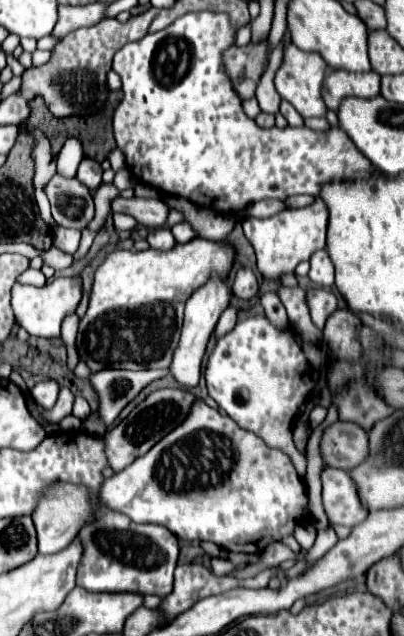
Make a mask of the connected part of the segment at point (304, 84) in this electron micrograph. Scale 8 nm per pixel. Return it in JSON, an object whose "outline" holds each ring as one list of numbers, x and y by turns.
{"outline":[[293,43,285,49,285,61,281,65,281,69,275,75,275,87,277,93,281,95,281,99,289,101,297,113,307,119,307,117,325,117,327,115,327,105,323,101,321,89,323,89,323,81,327,75,329,67,323,61,323,57,319,57,319,53,305,53,299,47,295,47]]}

